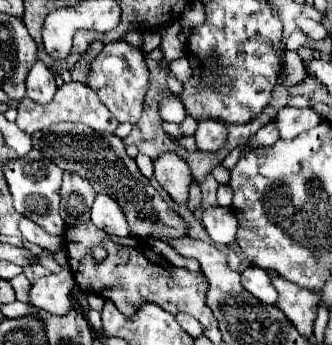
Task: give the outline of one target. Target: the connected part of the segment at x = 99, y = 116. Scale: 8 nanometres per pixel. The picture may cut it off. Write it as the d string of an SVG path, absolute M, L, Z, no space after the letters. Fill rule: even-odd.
M69 82L69 84L63 84L53 102L49 104L35 104L31 98L23 98L21 104L19 104L19 116L17 116L17 126L25 132L25 134L35 134L43 128L49 128L51 124L59 124L59 122L79 122L79 124L85 124L97 132L115 132L119 122L115 120L115 116L111 116L111 112L107 110L105 104L101 104L101 100L95 96L95 92L87 86L87 84L81 84L81 82Z

